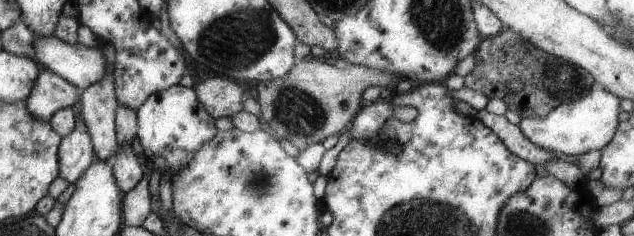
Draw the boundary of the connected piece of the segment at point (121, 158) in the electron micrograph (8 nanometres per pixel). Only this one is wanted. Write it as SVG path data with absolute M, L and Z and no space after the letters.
M122 145L110 160L115 184L121 193L131 190L143 176L131 145Z

